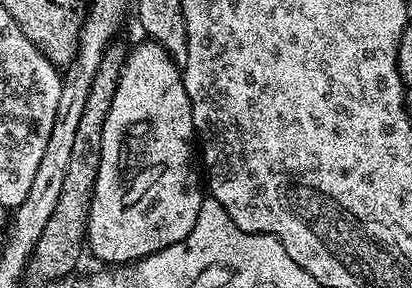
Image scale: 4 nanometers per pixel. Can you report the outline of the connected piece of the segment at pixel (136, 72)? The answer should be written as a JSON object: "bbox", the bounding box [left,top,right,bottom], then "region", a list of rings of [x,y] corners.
{"bbox":[85,42,198,266],"region":[[[145,42],[146,44],[133,45],[132,50],[126,54],[126,69],[118,83],[116,98],[112,98],[112,110],[110,116],[104,122],[104,138],[102,139],[102,165],[96,174],[96,186],[94,187],[94,202],[88,210],[88,222],[86,223],[85,247],[94,251],[98,260],[111,260],[111,265],[122,266],[127,262],[143,260],[152,252],[164,250],[168,244],[180,242],[183,236],[190,233],[190,228],[196,226],[198,217],[198,176],[190,165],[190,144],[192,148],[192,125],[190,122],[190,103],[188,94],[182,91],[182,68],[175,65],[174,60],[158,44]]]}

